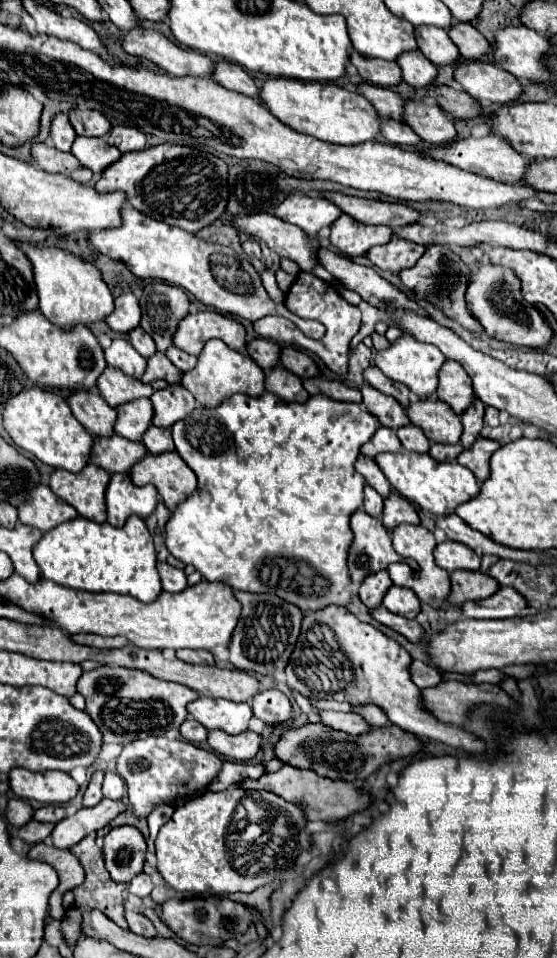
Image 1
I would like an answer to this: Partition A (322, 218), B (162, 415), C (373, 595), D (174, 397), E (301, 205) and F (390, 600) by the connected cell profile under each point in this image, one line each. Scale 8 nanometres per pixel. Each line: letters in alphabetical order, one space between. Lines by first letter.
A E
B D
C
F

